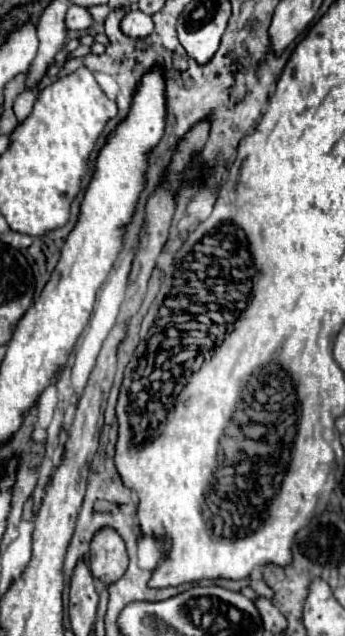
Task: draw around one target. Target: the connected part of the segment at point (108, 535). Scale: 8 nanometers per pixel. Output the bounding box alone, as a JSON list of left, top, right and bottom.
[89,528,127,586]

